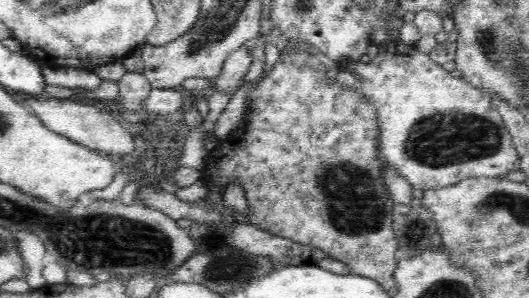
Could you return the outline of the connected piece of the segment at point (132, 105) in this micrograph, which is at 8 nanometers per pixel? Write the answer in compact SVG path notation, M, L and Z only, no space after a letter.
M125 71L118 84L120 89L119 96L121 96L123 107L127 111L133 111L133 113L138 114L143 121L148 118L150 113L143 106L143 101L147 99L152 87L144 74Z

